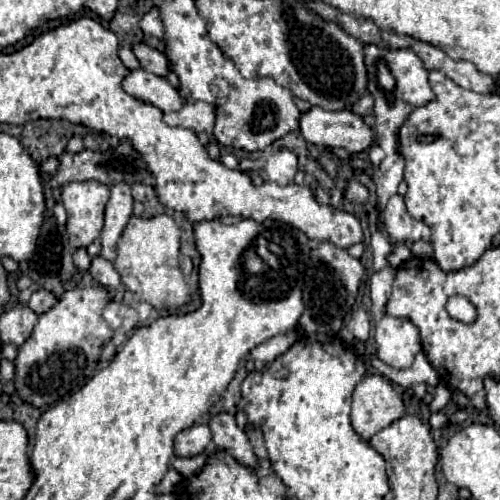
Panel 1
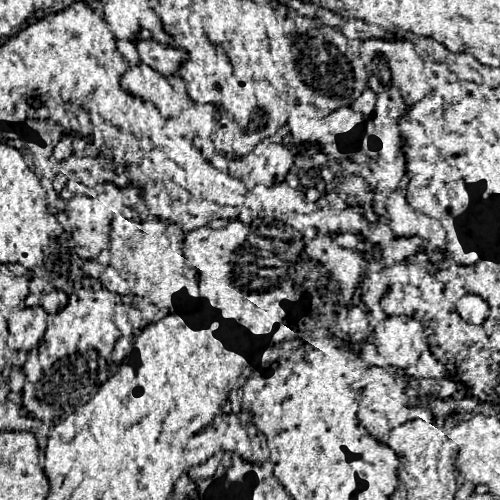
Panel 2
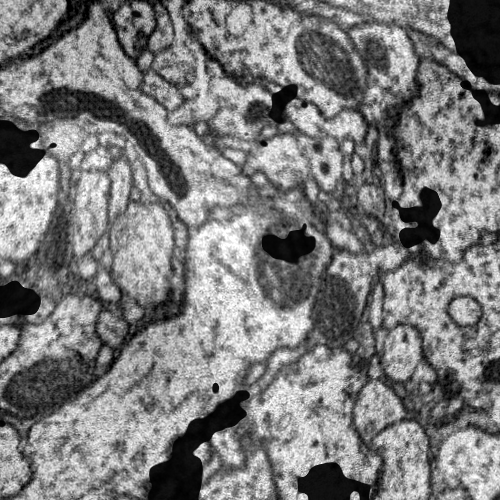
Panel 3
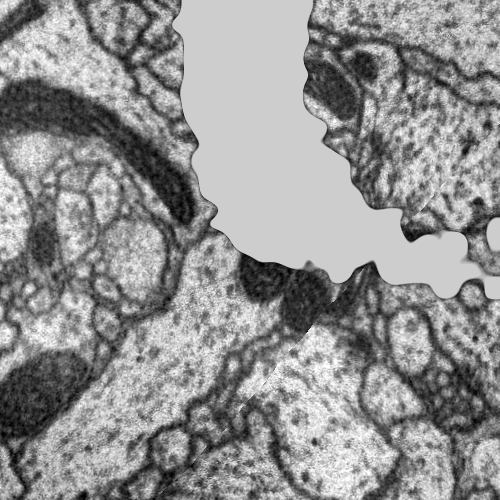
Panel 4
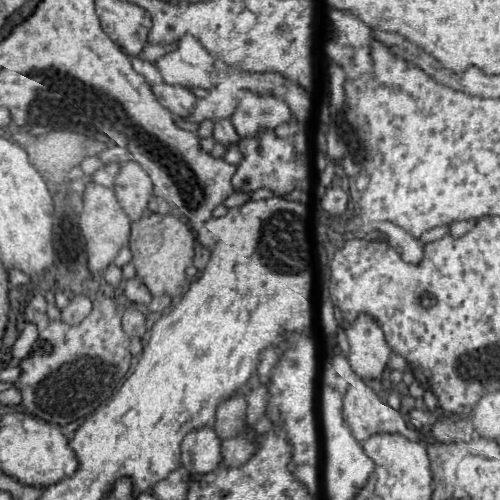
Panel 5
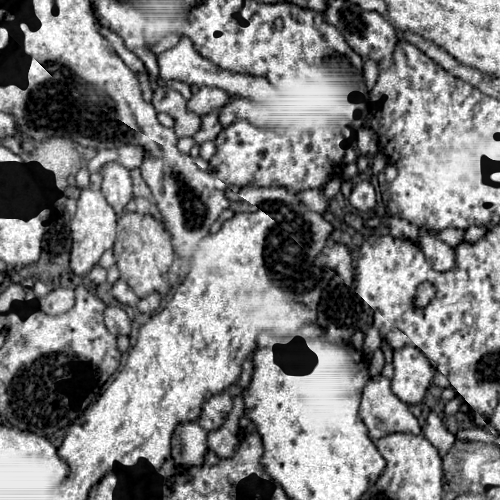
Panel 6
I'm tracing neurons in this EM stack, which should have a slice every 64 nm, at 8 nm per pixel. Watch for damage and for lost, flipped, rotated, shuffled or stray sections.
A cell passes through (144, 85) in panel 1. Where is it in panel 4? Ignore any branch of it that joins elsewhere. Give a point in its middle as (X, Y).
(173, 103)

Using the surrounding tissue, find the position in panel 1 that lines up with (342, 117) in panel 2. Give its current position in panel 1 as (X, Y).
(348, 120)

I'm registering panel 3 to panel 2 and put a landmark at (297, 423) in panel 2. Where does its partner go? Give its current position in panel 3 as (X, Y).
(299, 433)

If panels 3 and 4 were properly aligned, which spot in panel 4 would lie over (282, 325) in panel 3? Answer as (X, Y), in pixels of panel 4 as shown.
(256, 320)

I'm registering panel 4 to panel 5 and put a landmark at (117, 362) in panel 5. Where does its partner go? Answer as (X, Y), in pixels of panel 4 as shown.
(83, 362)

